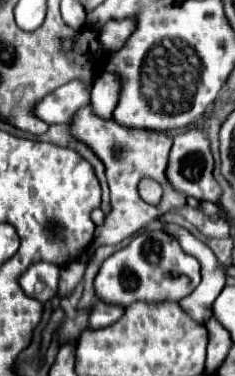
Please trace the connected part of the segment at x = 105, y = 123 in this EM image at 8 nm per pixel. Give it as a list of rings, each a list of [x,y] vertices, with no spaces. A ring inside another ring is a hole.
[[[91,105],[81,107],[69,125],[71,135],[85,143],[93,153],[97,153],[97,157],[103,161],[103,165],[107,167],[107,183],[111,189],[111,213],[105,216],[105,221],[102,226],[96,226],[95,239],[93,239],[93,247],[101,247],[101,245],[117,245],[123,239],[131,237],[133,233],[137,233],[139,229],[147,227],[153,219],[157,219],[161,215],[161,211],[145,201],[141,201],[139,193],[137,193],[137,183],[143,177],[151,177],[157,179],[165,193],[169,195],[169,211],[171,209],[179,209],[187,205],[187,195],[181,191],[175,191],[173,185],[167,181],[165,169],[169,163],[169,151],[173,145],[173,137],[169,135],[169,131],[147,131],[147,129],[133,129],[133,127],[123,127],[113,119],[101,119],[93,113]],[[95,137],[101,137],[95,143]],[[113,147],[123,147],[123,159],[115,159],[115,157],[107,157],[111,155],[109,151]]]

